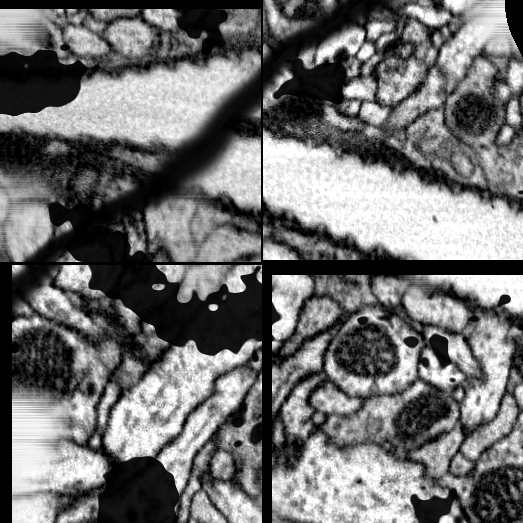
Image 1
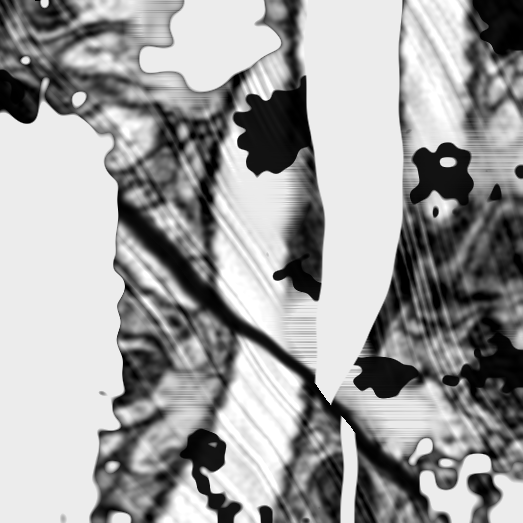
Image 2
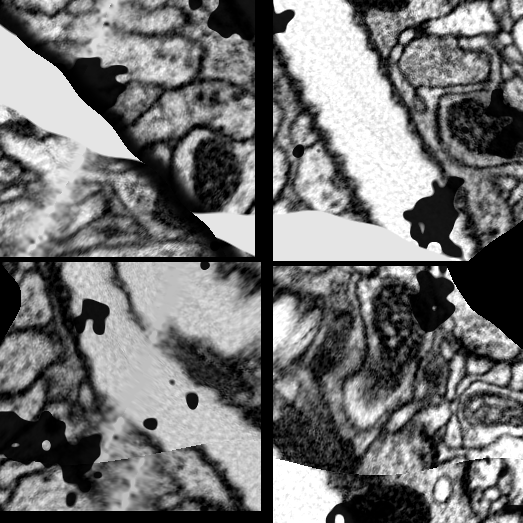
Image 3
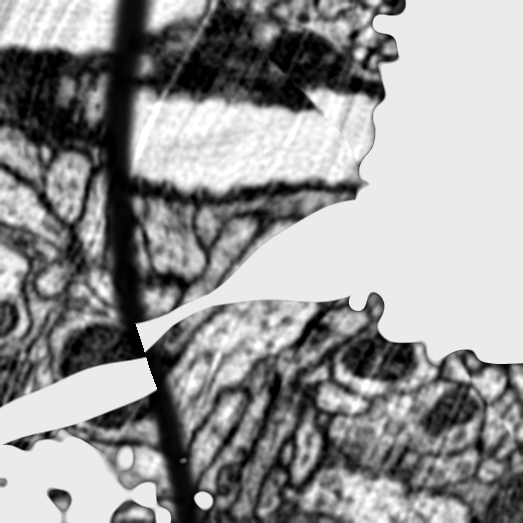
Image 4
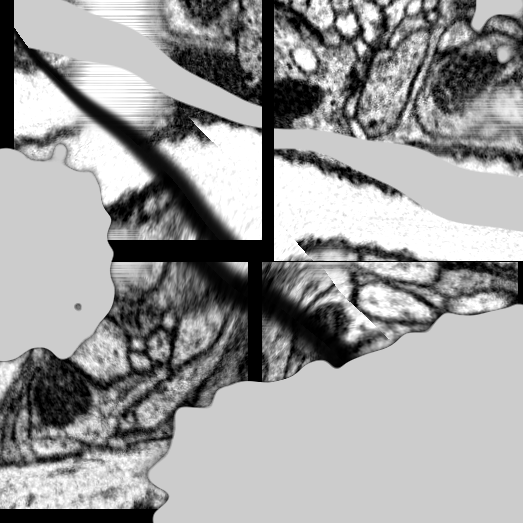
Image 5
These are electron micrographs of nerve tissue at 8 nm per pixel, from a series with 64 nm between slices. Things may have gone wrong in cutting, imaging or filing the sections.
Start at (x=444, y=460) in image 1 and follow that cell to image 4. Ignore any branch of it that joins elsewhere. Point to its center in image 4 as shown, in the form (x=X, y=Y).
(x=433, y=472)

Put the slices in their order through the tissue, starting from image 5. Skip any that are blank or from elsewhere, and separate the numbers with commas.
5, 3, 2, 4, 1

